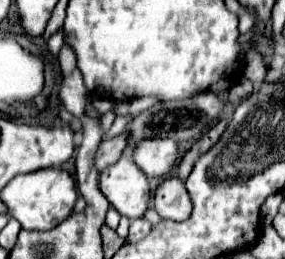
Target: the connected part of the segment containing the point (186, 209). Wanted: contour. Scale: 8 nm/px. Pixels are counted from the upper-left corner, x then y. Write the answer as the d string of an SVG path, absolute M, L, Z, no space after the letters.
M172 175L164 179L154 193L154 205L156 211L162 219L172 219L172 221L184 221L192 213L192 203L188 197L188 191L184 183Z

